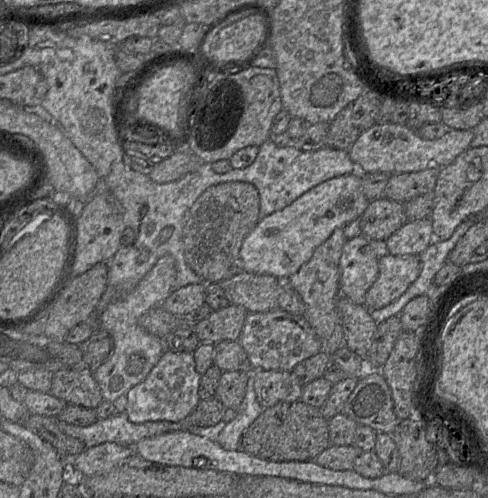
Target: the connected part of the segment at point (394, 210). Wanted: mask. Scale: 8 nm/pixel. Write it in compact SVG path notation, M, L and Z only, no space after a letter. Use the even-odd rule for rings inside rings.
M382 198L369 203L360 217L360 226L369 240L386 241L407 221L404 203Z

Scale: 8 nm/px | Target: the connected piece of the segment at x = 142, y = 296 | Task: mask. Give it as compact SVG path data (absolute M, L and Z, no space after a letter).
M166 254L128 294L109 304L99 315L97 329L107 332L113 341L109 356L93 370L93 377L104 400L114 402L133 386L141 383L164 354L164 338L143 329L139 325L139 318L150 309L161 307L162 303L175 291L175 281L175 259Z

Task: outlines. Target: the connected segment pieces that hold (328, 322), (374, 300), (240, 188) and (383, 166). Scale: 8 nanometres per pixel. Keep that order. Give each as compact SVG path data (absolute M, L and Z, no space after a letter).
M343 228L335 229L331 236L315 249L309 261L287 280L282 280L301 296L306 307L304 318L320 339L322 351L329 355L346 346L342 321L337 312L337 300L340 297L339 264L346 240Z
M390 253L379 258L379 273L366 293L365 303L369 310L383 308L397 300L419 277L419 255L395 256Z
M238 181L209 187L189 209L182 231L184 256L187 264L204 283L219 283L244 271L240 249L245 237L259 222L259 209L257 188Z
M376 123L360 134L348 149L351 160L361 174L384 173L396 175L419 172L432 167L445 167L470 147L472 130L451 129L442 137L428 140L420 137L417 130L406 125L394 123Z

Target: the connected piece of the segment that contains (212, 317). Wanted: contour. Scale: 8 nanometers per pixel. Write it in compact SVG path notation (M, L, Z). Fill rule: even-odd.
M235 304L212 311L205 319L194 325L194 330L201 342L216 344L220 341L238 340L248 311Z

